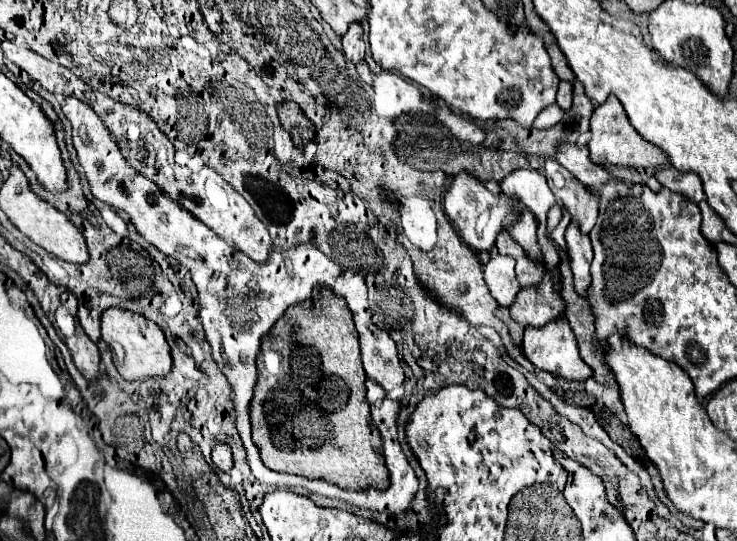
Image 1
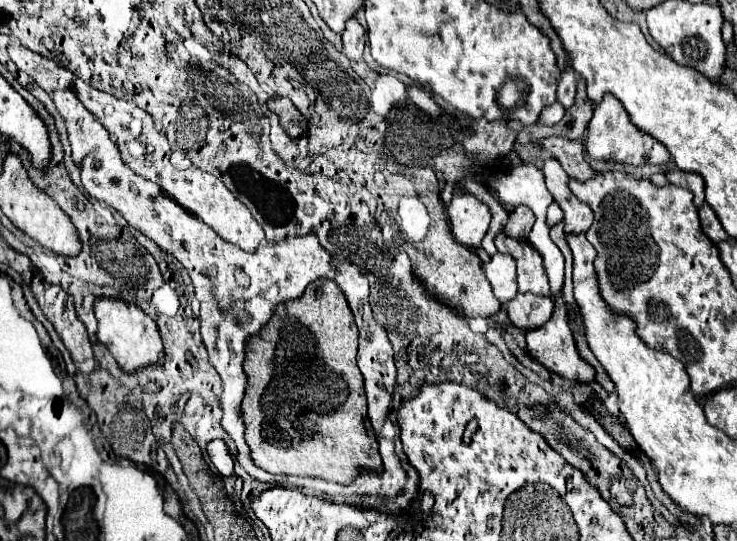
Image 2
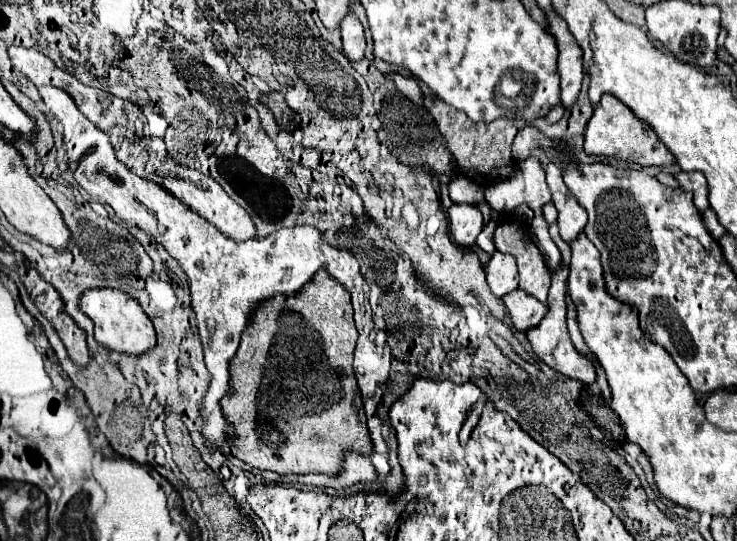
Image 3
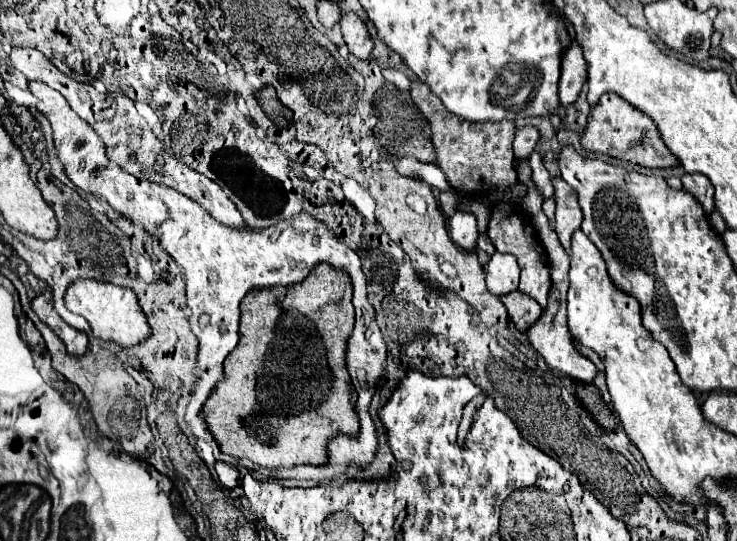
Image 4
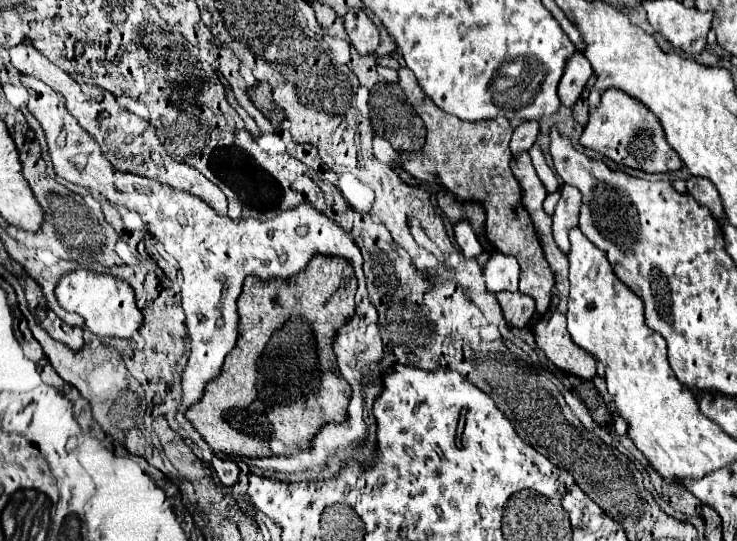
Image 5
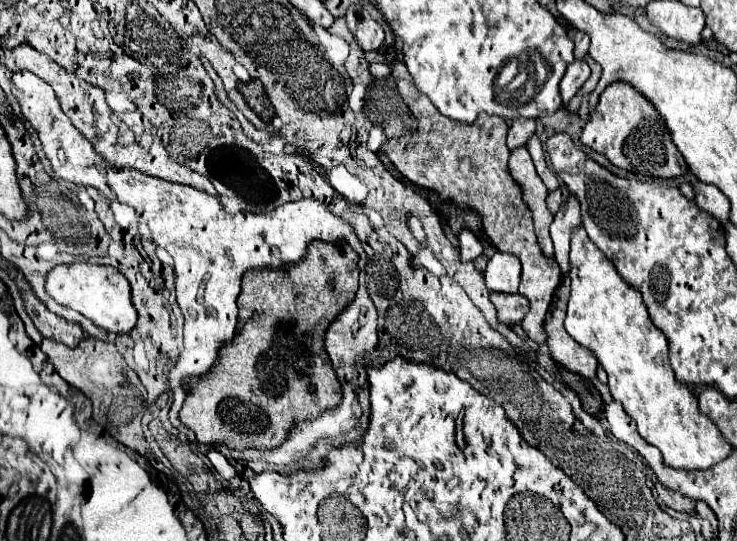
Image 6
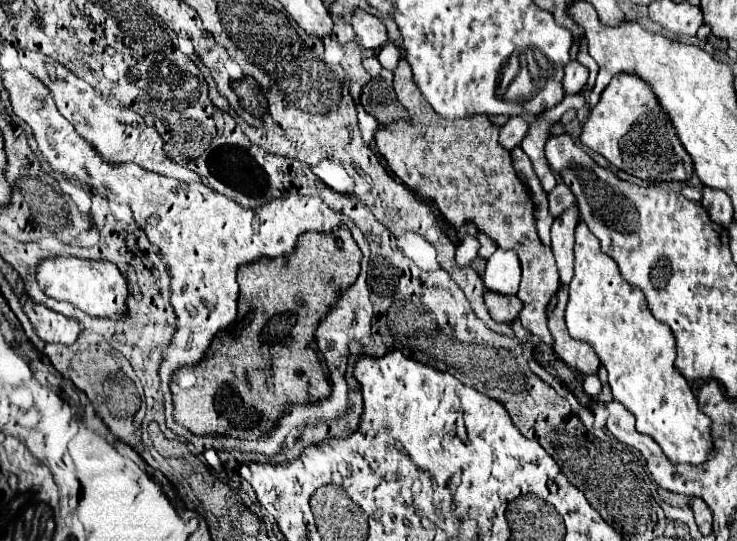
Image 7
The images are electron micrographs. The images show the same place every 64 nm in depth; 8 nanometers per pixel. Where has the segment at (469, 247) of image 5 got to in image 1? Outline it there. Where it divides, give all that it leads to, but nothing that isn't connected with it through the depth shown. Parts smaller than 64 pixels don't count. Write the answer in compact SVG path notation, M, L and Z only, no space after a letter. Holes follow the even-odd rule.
M462 170L454 182L450 184L446 196L444 196L444 212L448 214L448 218L452 220L452 224L456 226L460 238L472 246L474 250L484 250L490 252L496 246L498 234L510 230L514 224L520 222L522 210L516 208L520 204L520 200L516 196L508 196L504 192L500 194L492 194L482 180L478 180L472 172Z

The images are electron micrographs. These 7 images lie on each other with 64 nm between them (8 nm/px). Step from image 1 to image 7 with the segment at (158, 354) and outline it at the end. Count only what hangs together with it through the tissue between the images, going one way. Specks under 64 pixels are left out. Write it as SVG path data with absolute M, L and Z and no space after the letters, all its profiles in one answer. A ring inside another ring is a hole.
M72 256L44 260L38 266L38 284L46 296L70 302L72 306L80 308L88 316L110 318L114 322L128 318L126 278L120 274L118 266L108 260L82 260Z

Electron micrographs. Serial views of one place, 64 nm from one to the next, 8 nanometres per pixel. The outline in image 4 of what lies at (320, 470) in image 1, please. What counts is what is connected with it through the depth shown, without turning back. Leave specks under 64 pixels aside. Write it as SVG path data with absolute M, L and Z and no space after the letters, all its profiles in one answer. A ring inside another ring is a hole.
M324 262L308 278L290 288L252 292L242 302L240 342L224 362L224 382L204 406L210 430L224 454L246 458L264 468L326 466L328 444L336 436L358 436L360 422L346 370L348 338L354 330L352 284L346 274Z

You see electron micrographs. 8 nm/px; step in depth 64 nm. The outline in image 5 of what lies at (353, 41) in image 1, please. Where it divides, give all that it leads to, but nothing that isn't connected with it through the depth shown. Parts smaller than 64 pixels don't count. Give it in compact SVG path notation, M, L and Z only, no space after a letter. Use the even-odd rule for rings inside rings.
M350 8L342 20L344 20L346 34L350 38L350 44L356 48L356 52L362 56L374 54L380 38L378 38L376 26L366 16L366 12L362 8Z

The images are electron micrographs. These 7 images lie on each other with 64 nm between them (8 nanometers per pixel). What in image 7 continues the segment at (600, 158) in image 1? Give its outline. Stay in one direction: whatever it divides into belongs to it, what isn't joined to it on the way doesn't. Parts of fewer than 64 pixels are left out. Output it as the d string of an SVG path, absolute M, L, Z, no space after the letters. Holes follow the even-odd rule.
M618 74L602 92L600 102L592 108L586 124L582 126L580 140L590 150L602 154L612 166L626 170L628 174L652 180L688 180L692 174L692 162L676 138L676 130L670 126L668 116L656 102L656 96L640 78L630 74Z

